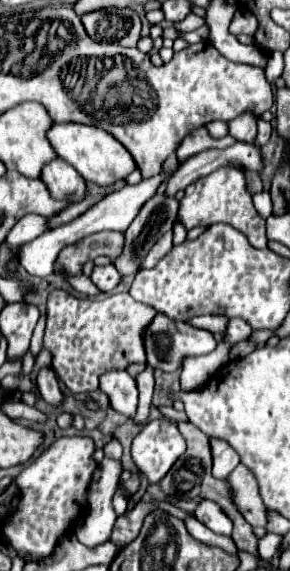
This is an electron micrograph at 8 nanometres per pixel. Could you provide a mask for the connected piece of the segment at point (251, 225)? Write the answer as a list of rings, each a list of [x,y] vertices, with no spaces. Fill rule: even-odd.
[[[218,168],[208,176],[202,176],[200,180],[192,182],[186,188],[184,198],[180,200],[180,212],[176,222],[180,222],[186,230],[192,230],[194,226],[212,226],[218,222],[230,224],[232,228],[236,228],[238,232],[242,232],[248,242],[258,249],[266,248],[266,230],[264,230],[264,220],[260,218],[260,214],[256,212],[254,204],[252,204],[252,194],[246,188],[246,178],[244,178],[244,170],[240,168]]]

